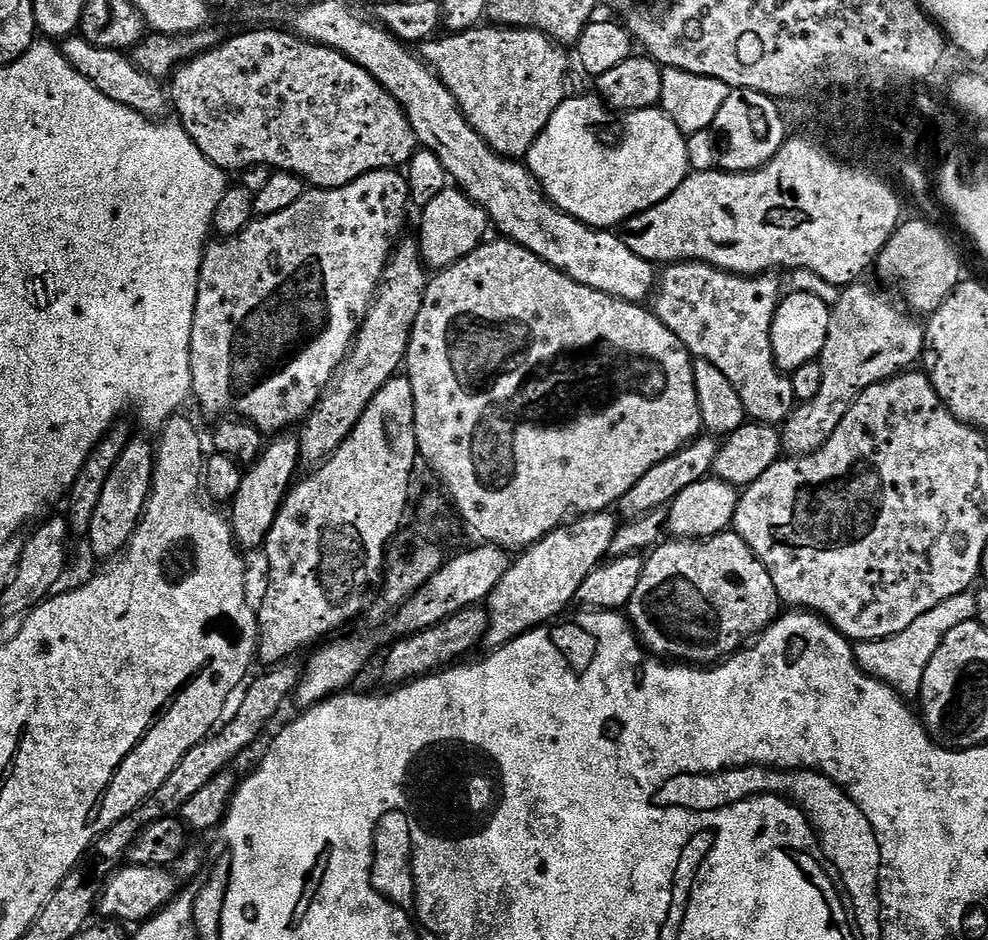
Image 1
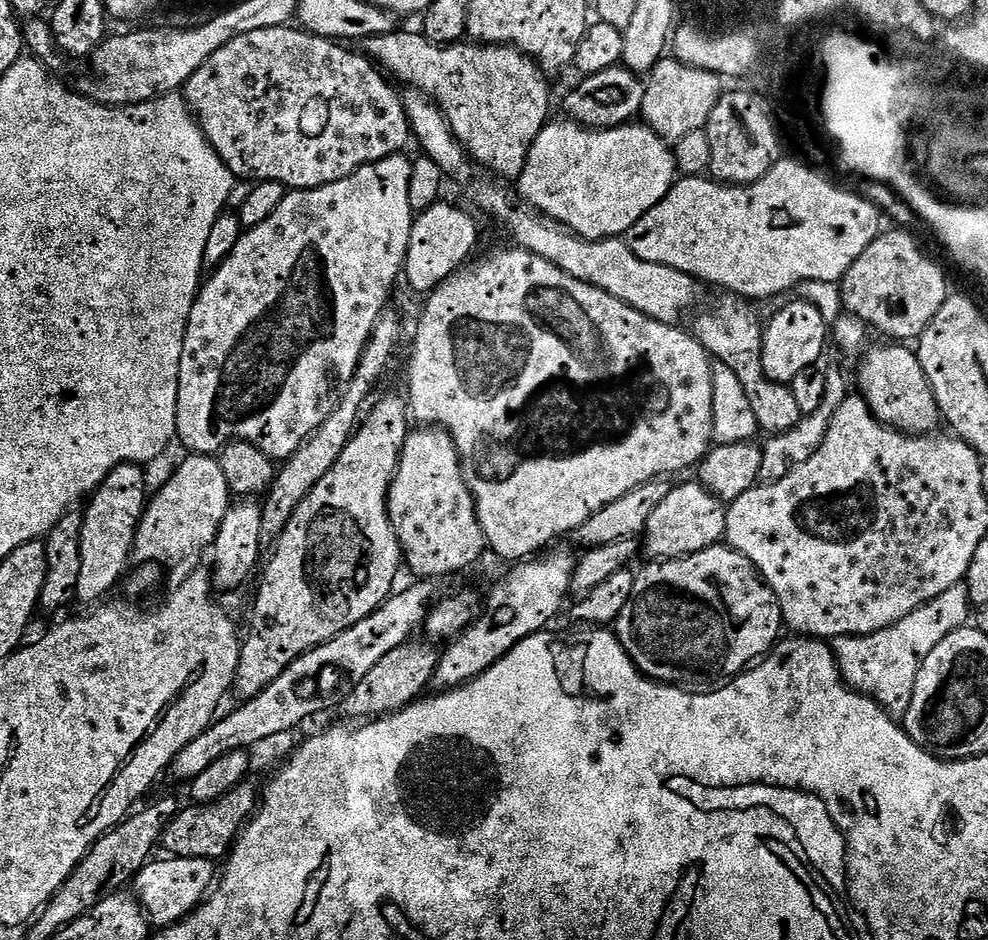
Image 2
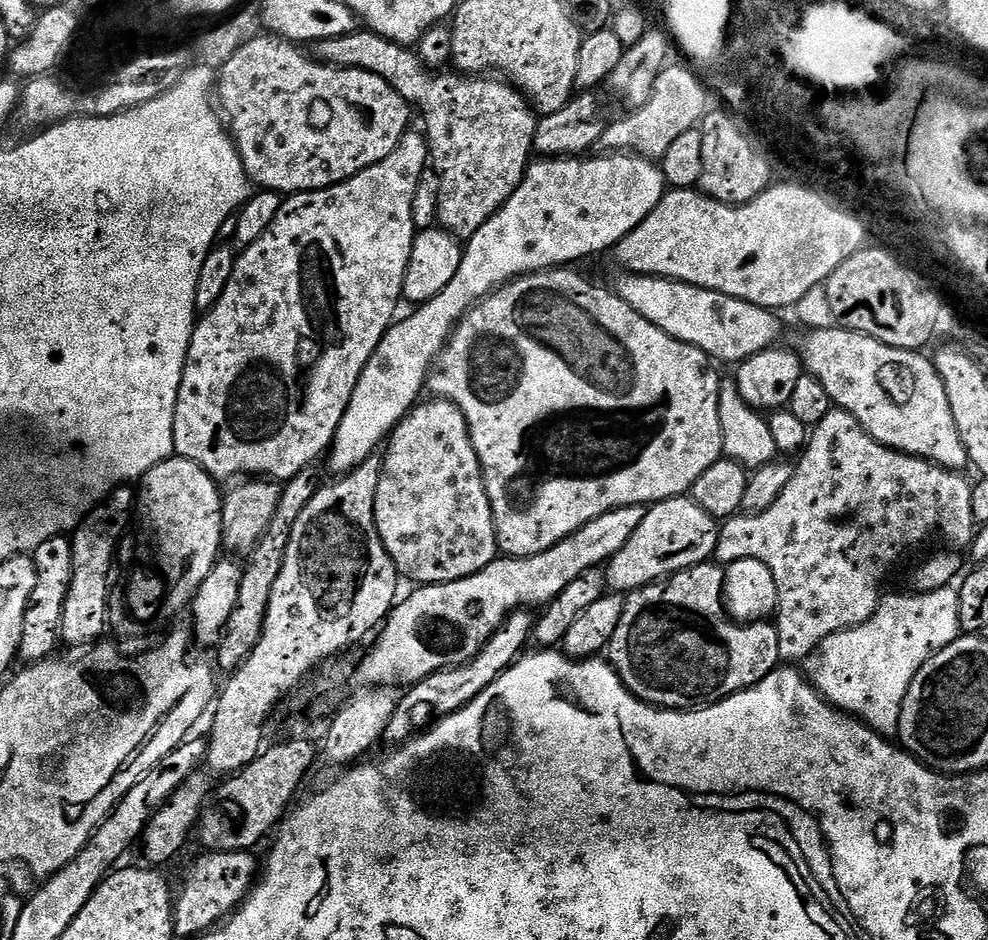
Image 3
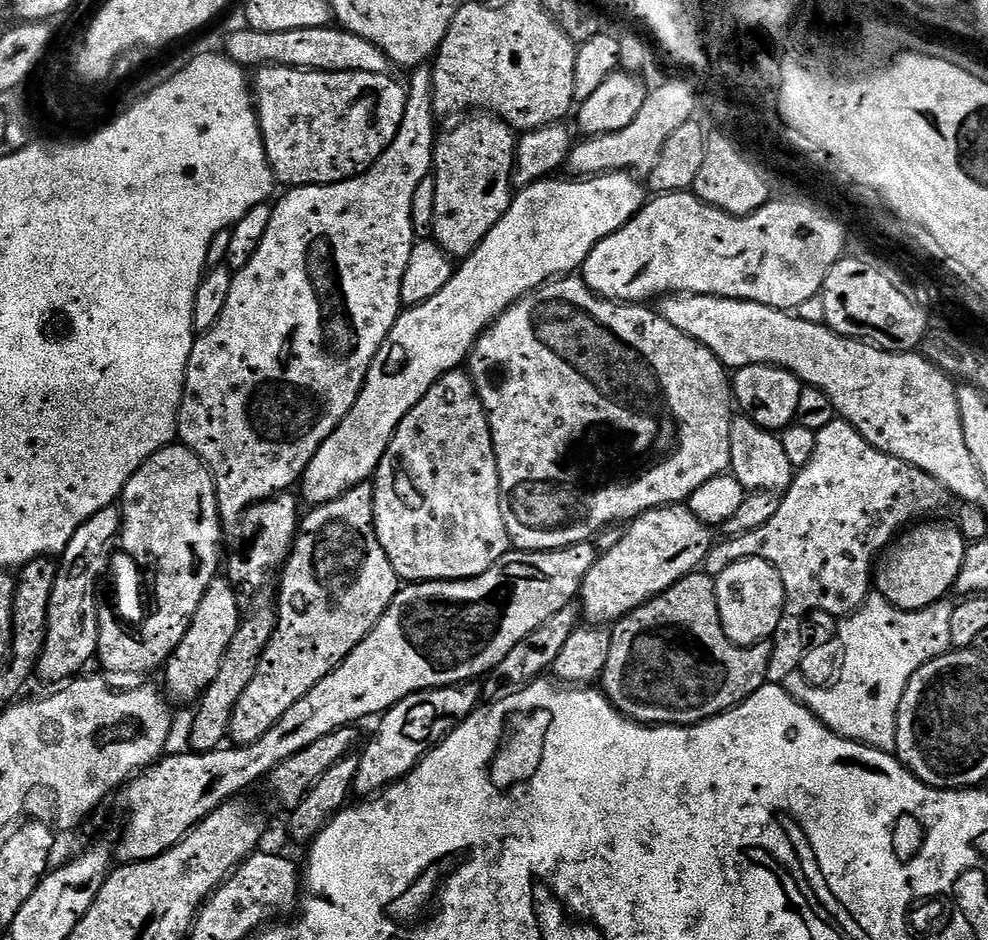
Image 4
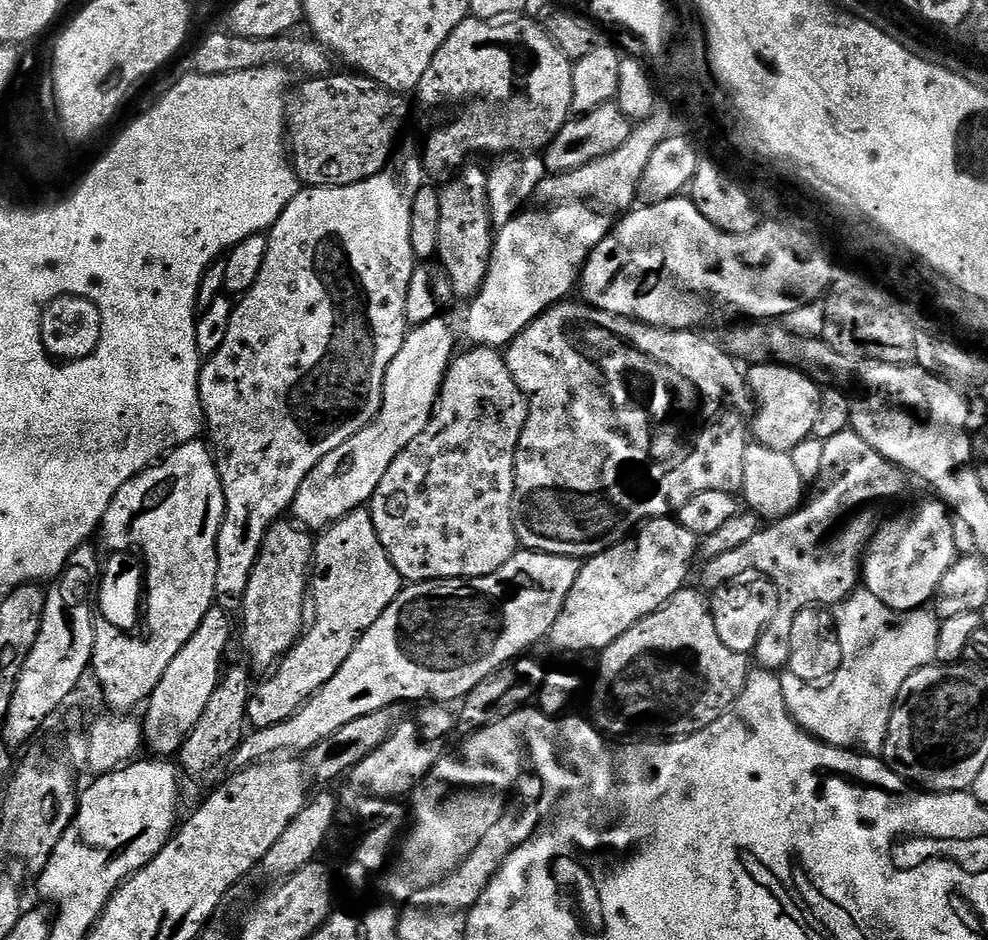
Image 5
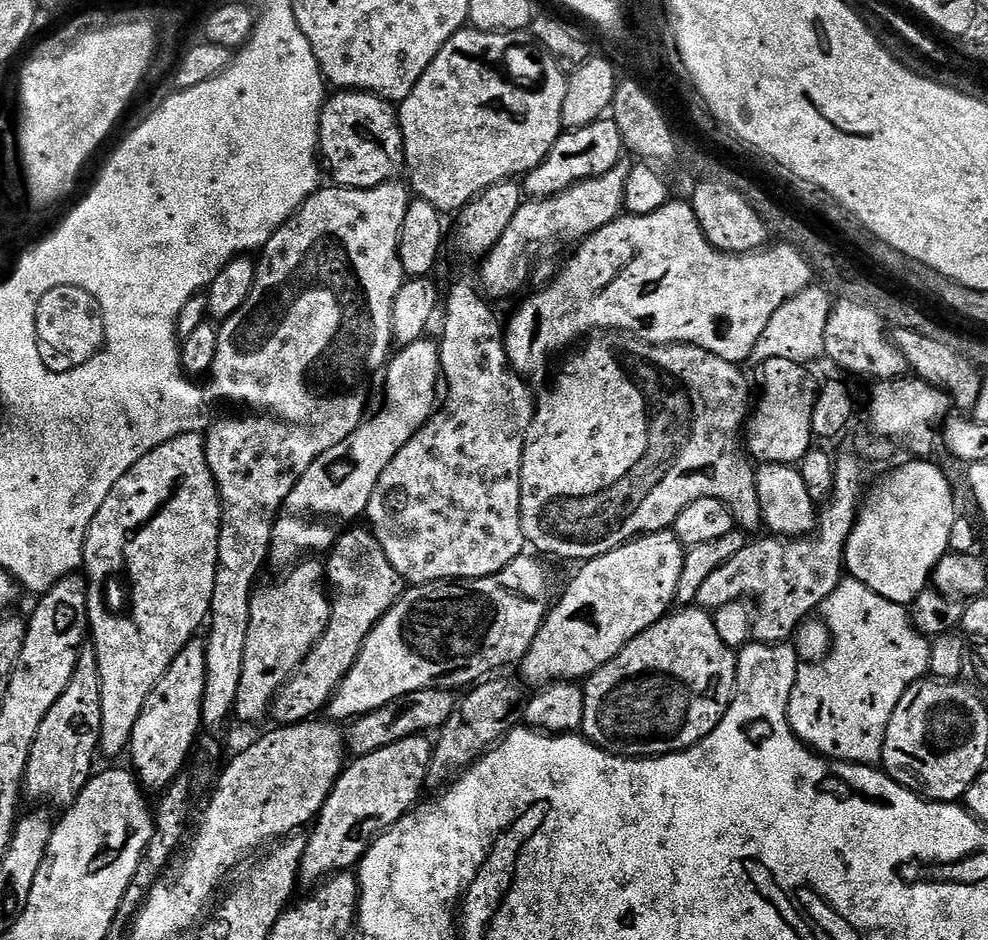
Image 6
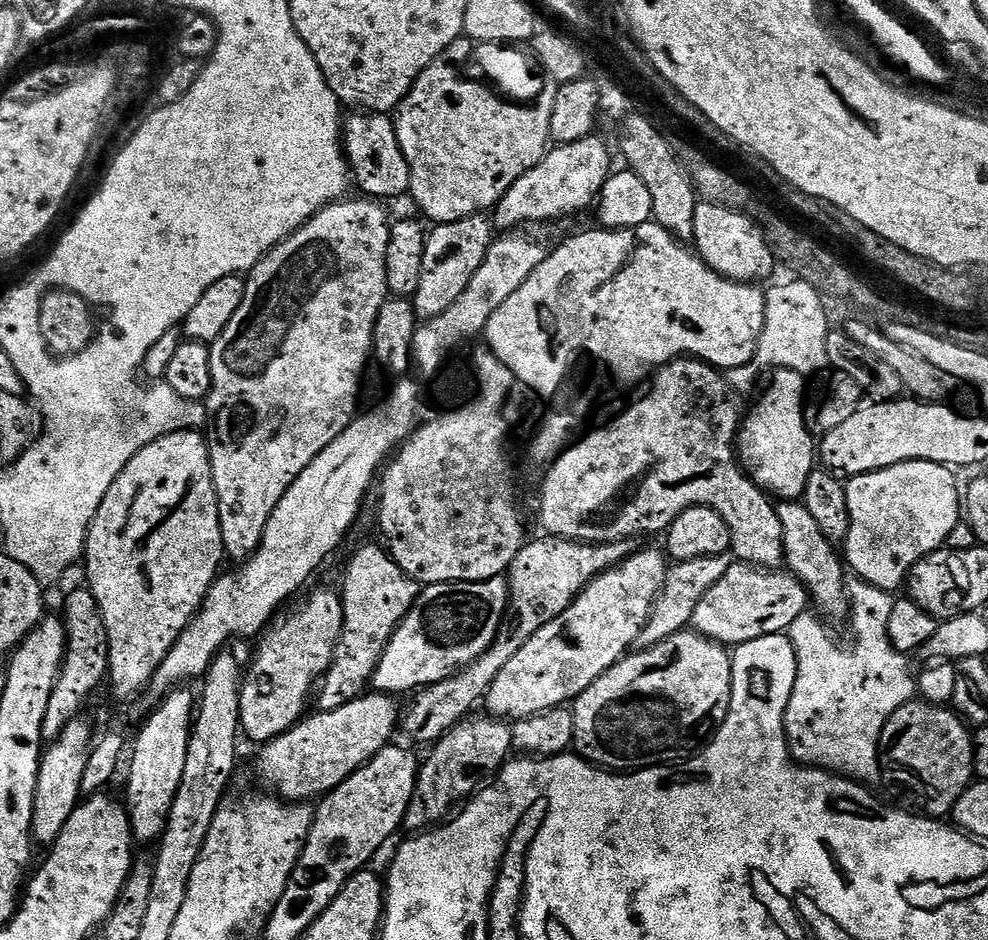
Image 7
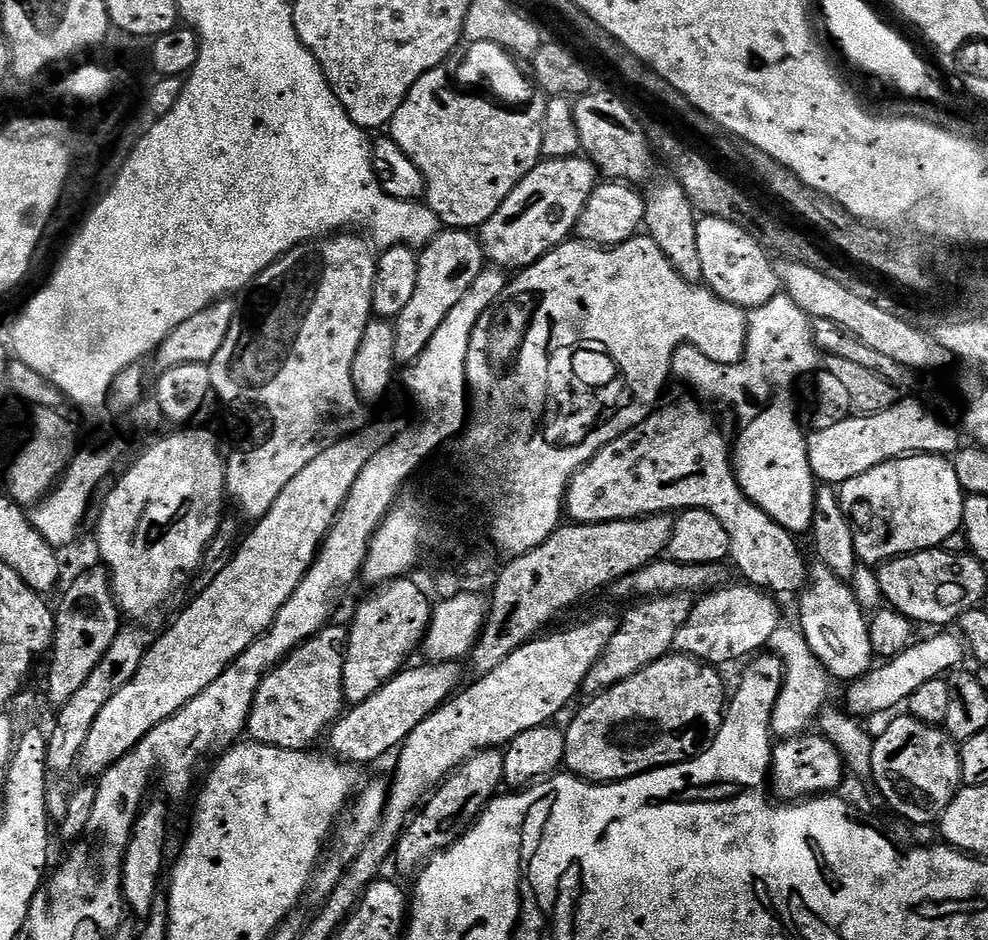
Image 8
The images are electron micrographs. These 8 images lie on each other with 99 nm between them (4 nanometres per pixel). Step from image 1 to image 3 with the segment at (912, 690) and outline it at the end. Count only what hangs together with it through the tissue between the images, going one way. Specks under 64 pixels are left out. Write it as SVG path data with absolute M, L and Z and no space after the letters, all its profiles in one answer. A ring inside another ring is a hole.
M955 587L939 588L933 592L909 592L909 596L885 595L870 619L853 628L830 634L802 661L803 675L823 699L885 738L900 735L902 702L906 698L906 690L910 690L910 682L914 682L914 674L918 674L918 670L922 670L934 654L946 650L946 646L962 634L958 614L960 594Z

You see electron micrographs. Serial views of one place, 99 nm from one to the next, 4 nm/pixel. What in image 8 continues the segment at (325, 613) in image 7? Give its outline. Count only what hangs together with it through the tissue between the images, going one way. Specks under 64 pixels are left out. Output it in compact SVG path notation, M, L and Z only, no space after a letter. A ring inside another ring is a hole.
M329 623L309 640L303 640L283 662L262 678L258 694L254 694L254 706L250 706L246 729L255 743L303 752L311 749L311 744L320 735L321 739L344 715L346 701L342 670L348 628L336 623Z

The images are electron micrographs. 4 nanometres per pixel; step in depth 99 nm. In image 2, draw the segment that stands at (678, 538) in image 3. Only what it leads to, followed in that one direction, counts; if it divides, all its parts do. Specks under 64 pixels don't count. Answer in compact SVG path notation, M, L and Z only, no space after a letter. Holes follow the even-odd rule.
M699 482L677 483L672 492L666 494L666 499L658 506L658 510L650 514L650 522L646 522L642 533L642 548L646 556L648 552L649 561L677 560L708 548L711 544L721 543L724 540L725 526L725 501L709 494Z

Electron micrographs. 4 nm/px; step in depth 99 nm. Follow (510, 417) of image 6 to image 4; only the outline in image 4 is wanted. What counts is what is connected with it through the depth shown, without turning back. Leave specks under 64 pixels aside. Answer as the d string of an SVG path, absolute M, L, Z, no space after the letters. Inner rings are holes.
M468 114L457 128L449 132L441 131L432 153L432 167L436 178L434 186L434 218L432 219L431 239L447 256L463 258L469 256L475 248L498 226L512 204L514 185L512 168L516 165L517 133L506 121L491 114ZM467 371L447 372L402 418L374 477L376 533L404 582L469 580L486 574L510 550L488 415Z

